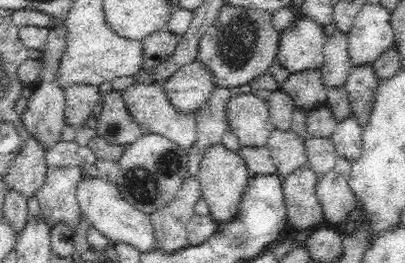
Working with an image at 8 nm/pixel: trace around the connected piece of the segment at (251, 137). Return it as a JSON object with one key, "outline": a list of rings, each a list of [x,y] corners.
{"outline":[[[251,92],[230,97],[226,119],[229,129],[238,136],[241,147],[266,146],[270,133],[276,129],[266,100]]]}

